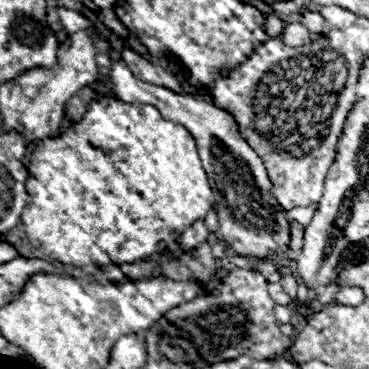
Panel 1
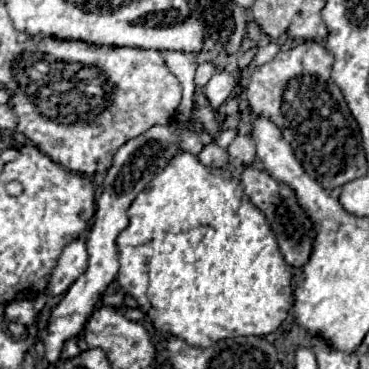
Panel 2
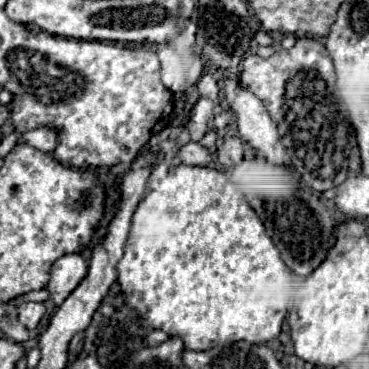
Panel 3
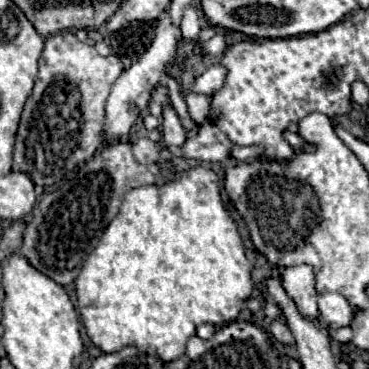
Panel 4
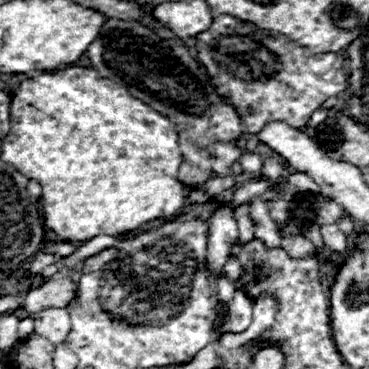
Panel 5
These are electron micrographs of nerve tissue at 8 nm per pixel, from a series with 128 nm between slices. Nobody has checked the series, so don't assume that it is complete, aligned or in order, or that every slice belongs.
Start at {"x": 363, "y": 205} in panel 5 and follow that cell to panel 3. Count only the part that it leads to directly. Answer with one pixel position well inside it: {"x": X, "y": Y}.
{"x": 254, "y": 125}

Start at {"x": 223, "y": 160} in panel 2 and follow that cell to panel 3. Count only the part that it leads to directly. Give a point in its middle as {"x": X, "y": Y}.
{"x": 193, "y": 154}

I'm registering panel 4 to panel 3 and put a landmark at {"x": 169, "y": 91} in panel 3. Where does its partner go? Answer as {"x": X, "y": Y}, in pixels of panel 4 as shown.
{"x": 199, "y": 91}

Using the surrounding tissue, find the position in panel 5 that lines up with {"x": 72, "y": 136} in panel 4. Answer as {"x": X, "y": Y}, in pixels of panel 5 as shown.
{"x": 241, "y": 76}

